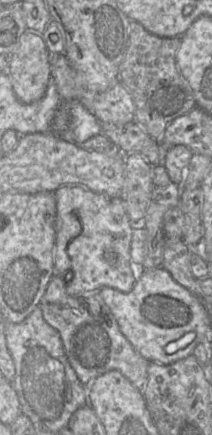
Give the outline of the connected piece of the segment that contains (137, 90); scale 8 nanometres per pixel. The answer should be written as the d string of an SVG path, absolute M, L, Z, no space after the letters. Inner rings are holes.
M130 21L128 33L128 45L118 71L118 81L130 93L135 106L135 121L139 126L156 141L162 141L166 127L176 118L187 114L196 105L196 100L180 75L177 63L176 53L180 46L180 38L163 38L148 32L141 24Z

